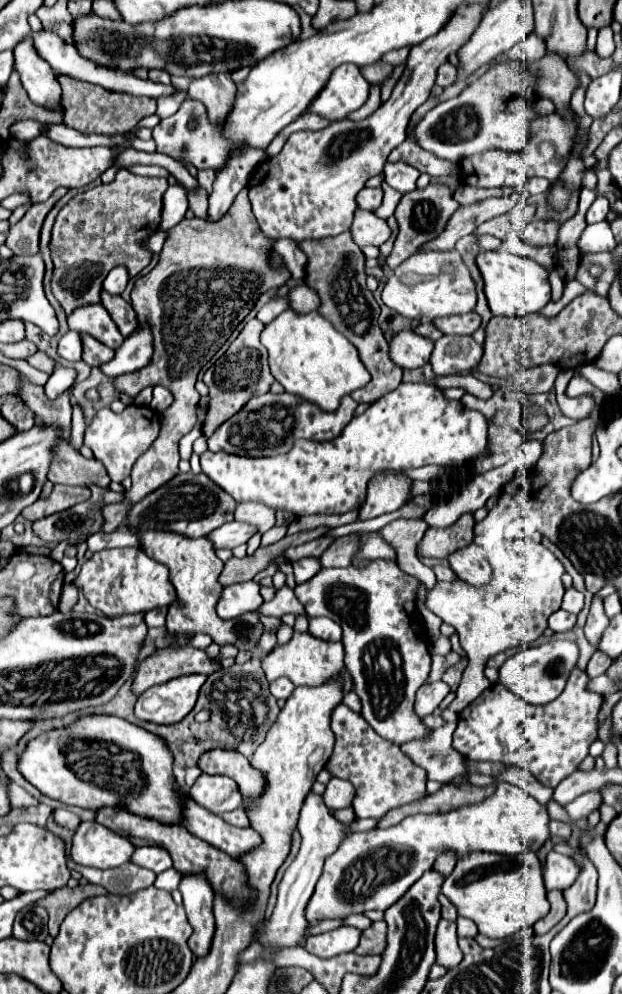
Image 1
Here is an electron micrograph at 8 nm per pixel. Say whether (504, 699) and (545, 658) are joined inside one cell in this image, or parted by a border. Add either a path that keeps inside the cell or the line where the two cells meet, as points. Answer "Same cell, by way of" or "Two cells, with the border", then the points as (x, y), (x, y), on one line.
Two cells, with the border (498, 683), (530, 704), (544, 705), (552, 702), (552, 700), (555, 700), (562, 694), (570, 672), (577, 667)

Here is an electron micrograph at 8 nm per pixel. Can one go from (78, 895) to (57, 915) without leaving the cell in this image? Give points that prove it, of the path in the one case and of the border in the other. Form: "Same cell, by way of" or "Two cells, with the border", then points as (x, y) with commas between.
Same cell, by way of (67, 906)

